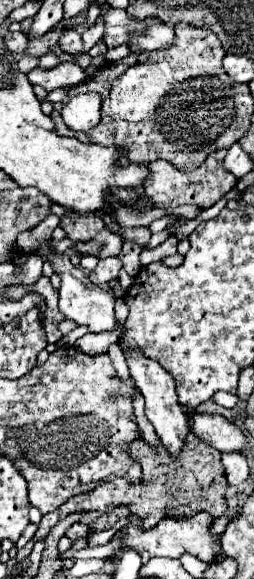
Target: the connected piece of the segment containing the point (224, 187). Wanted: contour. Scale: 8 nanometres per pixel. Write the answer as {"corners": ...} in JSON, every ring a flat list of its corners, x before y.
{"corners":[[219,149,207,157,207,161,193,173,181,173,167,161,153,161,147,165,149,173,143,181,143,195,149,199,149,207,161,207,161,209,171,209,179,205,199,205,201,209,209,209,215,205,225,193,229,193,237,185,237,177,229,173,223,167,223,159,227,155,227,149]]}

